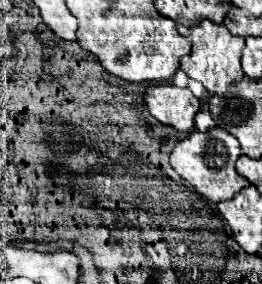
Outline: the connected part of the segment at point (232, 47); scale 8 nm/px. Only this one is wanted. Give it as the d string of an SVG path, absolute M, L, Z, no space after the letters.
M200 21L198 25L190 27L190 37L192 51L180 59L180 69L194 81L200 81L210 93L224 95L234 81L240 81L244 77L240 65L244 39L232 35L226 25L216 25L212 21Z

